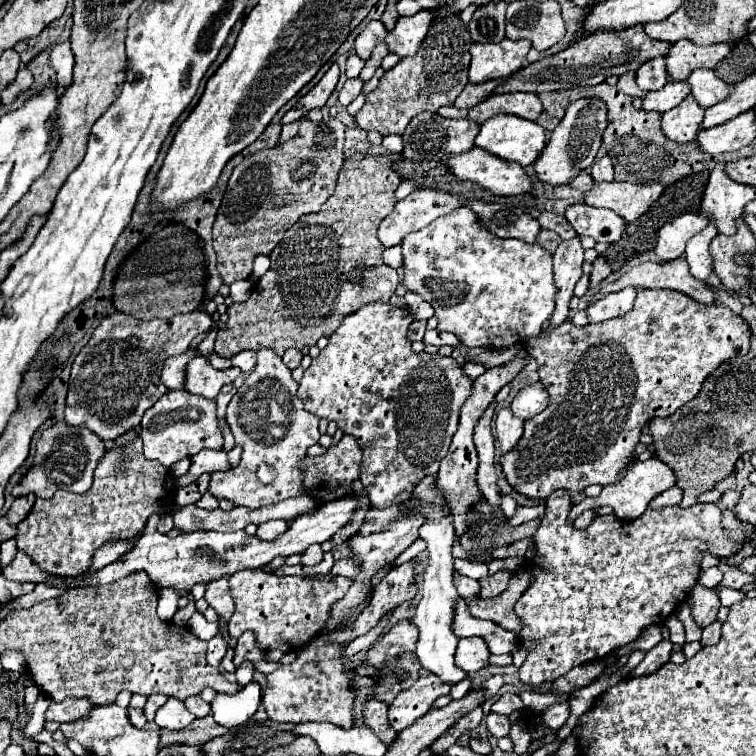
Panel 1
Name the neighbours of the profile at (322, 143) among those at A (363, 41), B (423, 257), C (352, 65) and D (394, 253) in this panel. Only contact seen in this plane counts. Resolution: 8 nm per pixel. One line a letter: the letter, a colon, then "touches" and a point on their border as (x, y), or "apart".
A: apart
B: apart
C: apart
D: apart

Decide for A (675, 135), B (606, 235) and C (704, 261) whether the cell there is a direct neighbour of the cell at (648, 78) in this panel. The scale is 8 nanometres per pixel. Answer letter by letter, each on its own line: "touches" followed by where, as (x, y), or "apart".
A: apart
B: apart
C: apart

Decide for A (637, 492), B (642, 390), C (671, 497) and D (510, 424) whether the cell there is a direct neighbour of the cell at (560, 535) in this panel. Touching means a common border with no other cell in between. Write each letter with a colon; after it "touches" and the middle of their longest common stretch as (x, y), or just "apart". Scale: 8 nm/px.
A: touches (628, 520)
B: touches (554, 491)
C: touches (663, 506)
D: apart

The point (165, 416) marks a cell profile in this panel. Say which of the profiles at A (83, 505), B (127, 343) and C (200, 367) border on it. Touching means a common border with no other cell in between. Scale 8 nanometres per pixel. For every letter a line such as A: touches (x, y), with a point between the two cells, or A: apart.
A: touches (149, 458)
B: touches (151, 406)
C: touches (198, 394)

